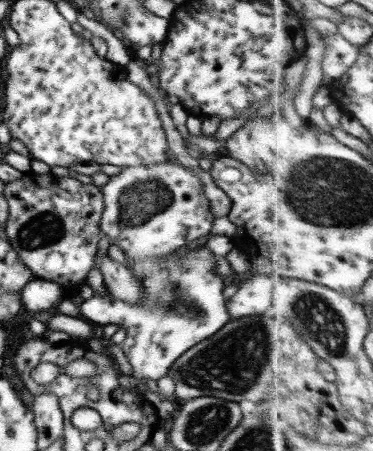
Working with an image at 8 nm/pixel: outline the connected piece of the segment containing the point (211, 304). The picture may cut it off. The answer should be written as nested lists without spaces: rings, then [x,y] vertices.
[[[203,245],[185,251],[178,260],[168,263],[166,268],[158,268],[158,264],[166,257],[146,257],[133,259],[127,265],[133,271],[137,282],[141,285],[141,299],[135,303],[123,301],[105,289],[84,299],[77,308],[81,318],[99,325],[117,325],[125,329],[126,334],[120,348],[128,365],[132,368],[130,376],[144,389],[147,381],[155,382],[166,375],[172,363],[189,347],[216,333],[229,319],[225,308],[222,288],[226,279],[212,274],[214,265],[213,253]]]

